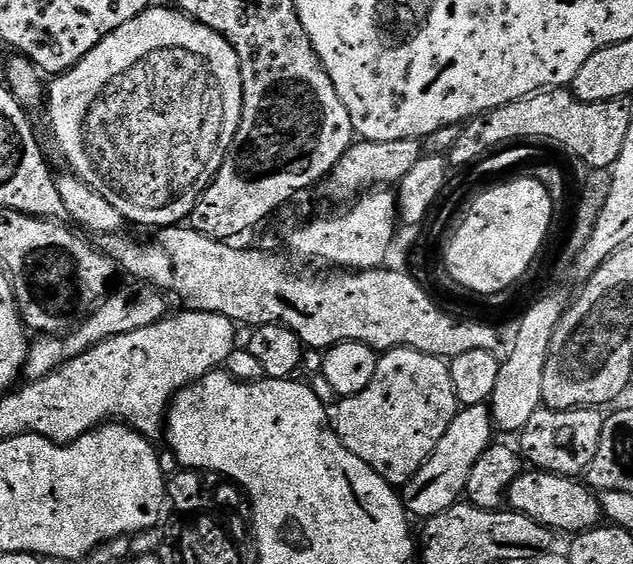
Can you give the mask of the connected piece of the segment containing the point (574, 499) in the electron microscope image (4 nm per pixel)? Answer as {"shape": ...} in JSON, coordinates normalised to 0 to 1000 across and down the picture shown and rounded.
{"shape":[[[845,830],[825,837],[818,851],[806,858],[799,890],[815,910],[837,915],[845,926],[864,933],[874,943],[893,940],[897,950],[937,940],[940,933],[956,924],[949,885],[943,881],[934,862],[916,848],[866,840],[859,833]]]}

